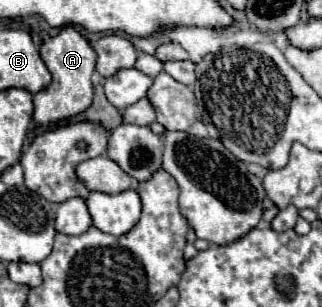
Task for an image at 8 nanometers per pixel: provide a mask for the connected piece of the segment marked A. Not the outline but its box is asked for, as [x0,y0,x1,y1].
[33,27,97,125]

